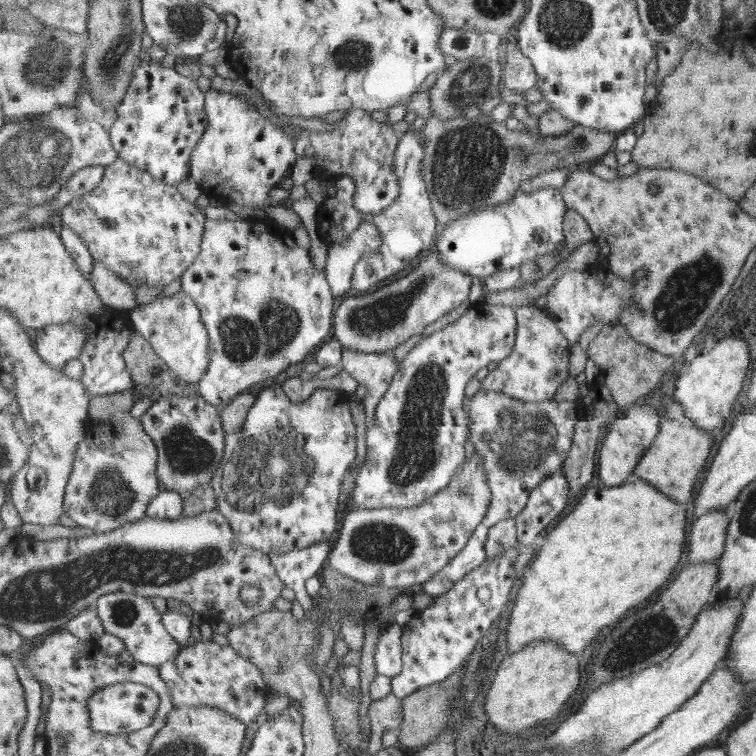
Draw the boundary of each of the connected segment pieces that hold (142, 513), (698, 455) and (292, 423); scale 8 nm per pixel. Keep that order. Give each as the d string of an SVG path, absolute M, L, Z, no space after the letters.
M123 413L101 424L90 420L66 488L66 516L99 533L145 518L149 505L163 490L157 475L158 459L157 446L141 419Z
M686 416L681 420L663 418L658 438L640 461L633 477L647 480L651 486L655 486L657 490L677 502L688 503L689 500L693 500L693 496L696 496L693 492L697 488L697 480L700 480L697 476L705 471L713 446L715 446L715 436L709 430L695 426L691 418Z
M270 386L258 395L243 431L228 434L223 462L215 471L210 487L216 495L217 509L230 520L243 546L270 557L273 552L287 554L312 548L317 543L330 544L337 537L337 508L343 478L357 458L351 401L352 393L318 388L304 401L295 403L280 386Z

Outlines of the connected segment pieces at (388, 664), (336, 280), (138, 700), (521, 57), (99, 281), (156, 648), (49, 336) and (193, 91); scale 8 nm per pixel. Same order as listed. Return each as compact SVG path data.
M389 625L382 630L373 656L377 674L393 678L402 672L404 653L402 636L401 625Z
M366 222L362 226L359 226L355 232L353 232L351 238L347 241L338 242L338 244L331 244L328 246L327 259L325 265L326 277L330 282L332 293L335 299L343 299L343 294L349 292L352 288L352 278L354 275L355 267L358 262L366 256L366 254L375 253L379 251L383 244L382 234L379 228L375 224Z
M128 682L99 689L90 700L91 728L109 736L124 736L149 726L161 705L159 694L143 683Z
M521 50L507 53L506 65L501 71L501 80L505 87L516 93L525 94L537 86L537 71L532 60Z
M96 260L96 267L94 268L94 288L99 291L99 296L103 299L103 302L106 302L107 306L111 306L112 309L121 309L124 312L130 312L138 306L138 296L135 287L131 286L114 272L111 272L99 260Z
M117 591L98 598L94 607L106 628L106 632L120 637L125 644L125 650L143 664L156 667L165 663L171 664L184 647L166 629L162 621L163 613L157 611L149 597Z
M75 323L46 325L33 335L36 351L41 358L59 371L75 358L82 356L88 341L84 326Z
M151 59L137 66L126 96L118 106L110 137L119 158L170 185L177 185L185 178L191 179L191 159L207 129L209 115L205 112L205 92L199 88L197 80Z

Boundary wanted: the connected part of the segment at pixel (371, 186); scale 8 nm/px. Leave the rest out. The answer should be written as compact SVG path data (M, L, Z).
M355 108L348 111L341 120L336 122L334 131L316 132L295 127L295 146L298 156L314 156L315 169L312 176L319 180L337 181L341 177L351 177L356 182L355 202L356 207L365 214L379 214L397 201L402 189L398 179L397 170L394 167L395 153L398 148L400 134L393 132L386 123L379 123L371 119L369 110Z

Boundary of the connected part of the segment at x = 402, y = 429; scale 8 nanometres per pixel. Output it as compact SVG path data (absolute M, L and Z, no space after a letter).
M483 302L475 303L451 325L428 334L407 353L389 390L377 405L375 420L368 426L366 459L353 488L355 508L413 508L450 486L451 479L470 453L470 423L463 404L465 388L479 370L511 356L518 337L516 311L503 304L491 306L491 334L483 334Z

